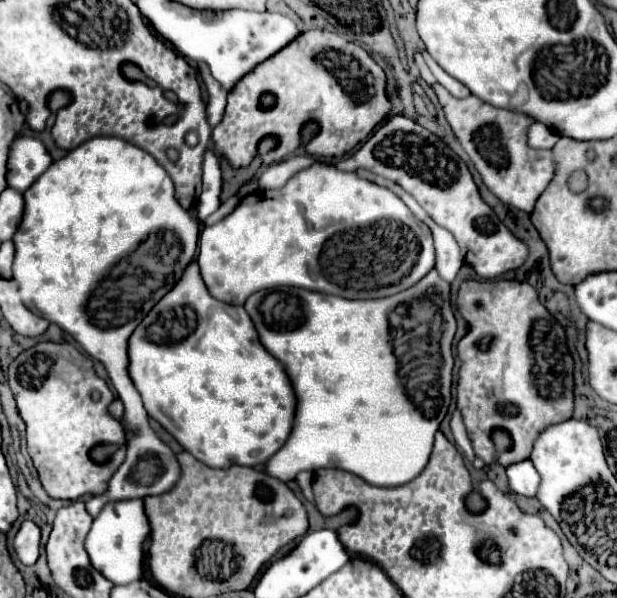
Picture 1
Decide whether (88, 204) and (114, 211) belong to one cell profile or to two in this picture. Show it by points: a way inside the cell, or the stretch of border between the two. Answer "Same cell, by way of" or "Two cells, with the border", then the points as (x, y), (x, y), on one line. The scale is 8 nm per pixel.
Same cell, by way of (101, 207)

